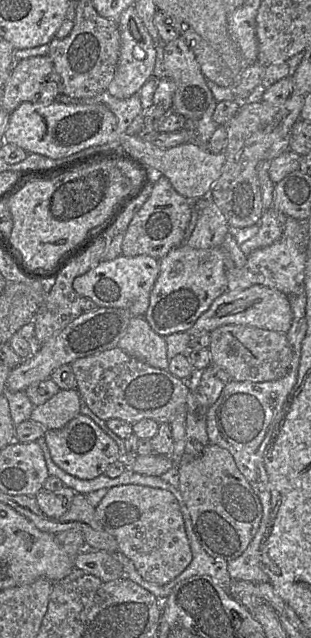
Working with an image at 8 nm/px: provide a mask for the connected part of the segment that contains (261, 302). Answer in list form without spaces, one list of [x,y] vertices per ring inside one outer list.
[[[253,285],[241,291],[226,291],[217,297],[186,332],[190,337],[194,337],[223,325],[245,325],[286,334],[291,327],[292,319],[293,313],[288,296],[273,288]]]

